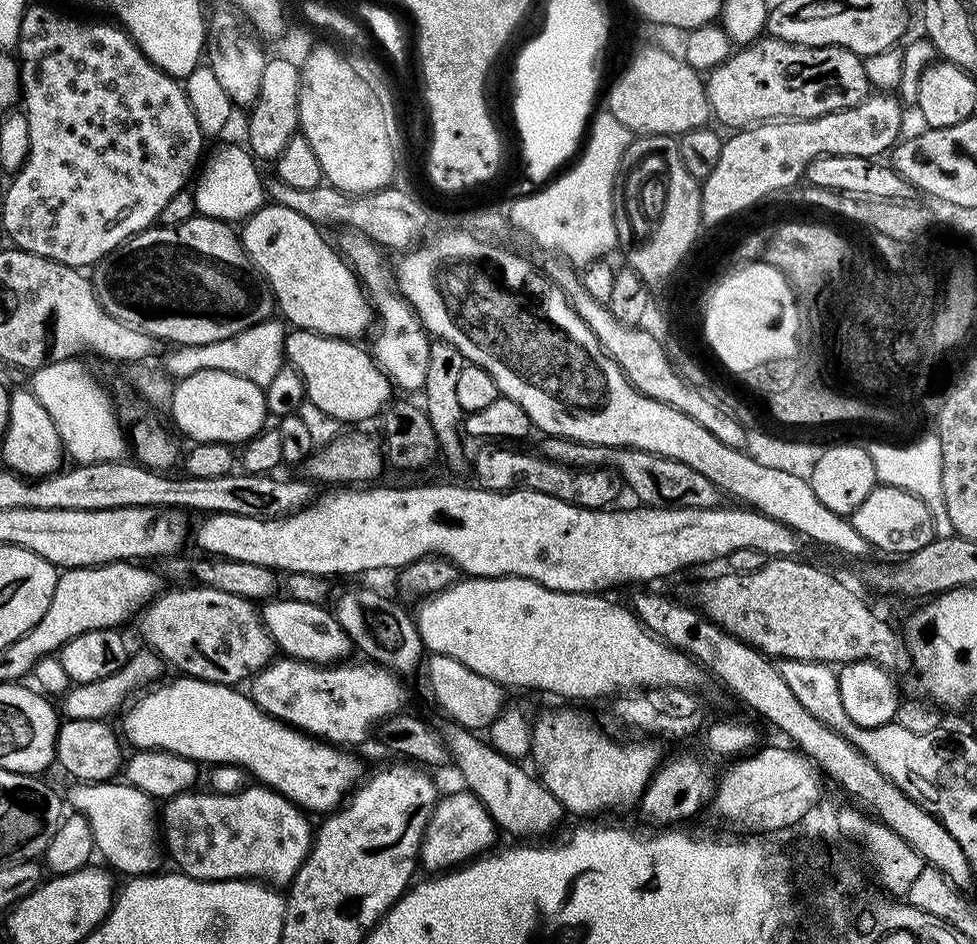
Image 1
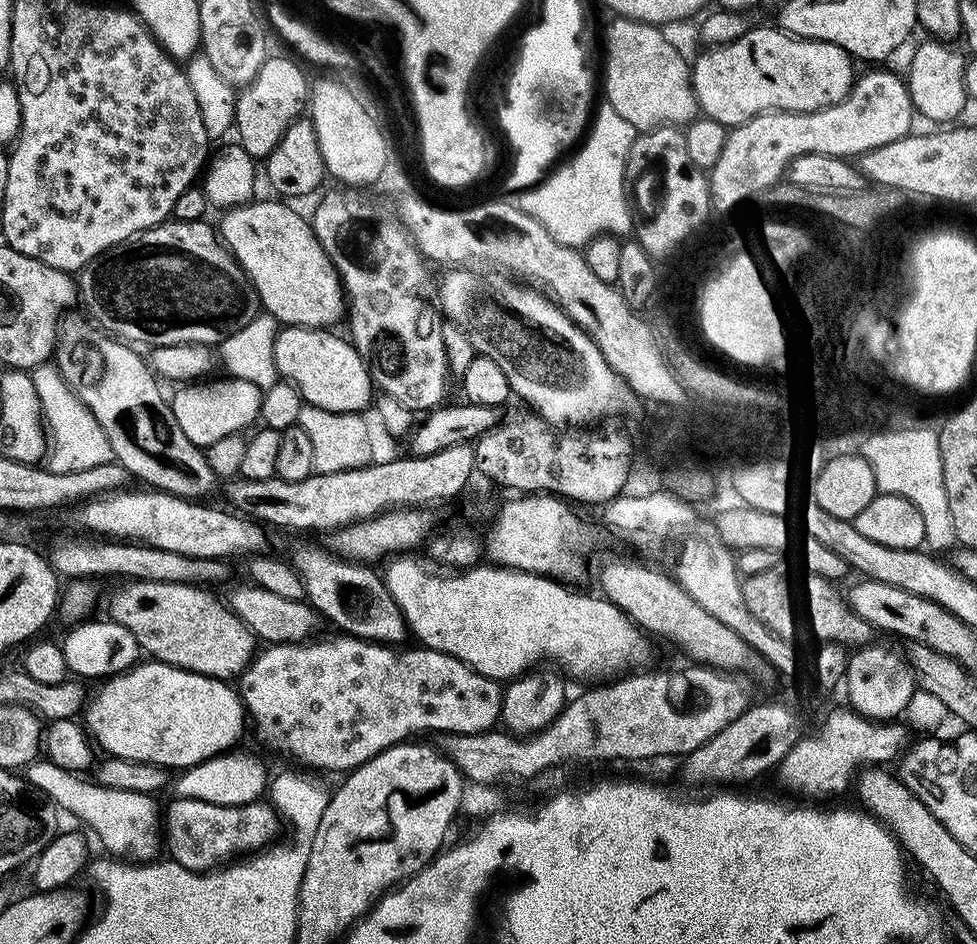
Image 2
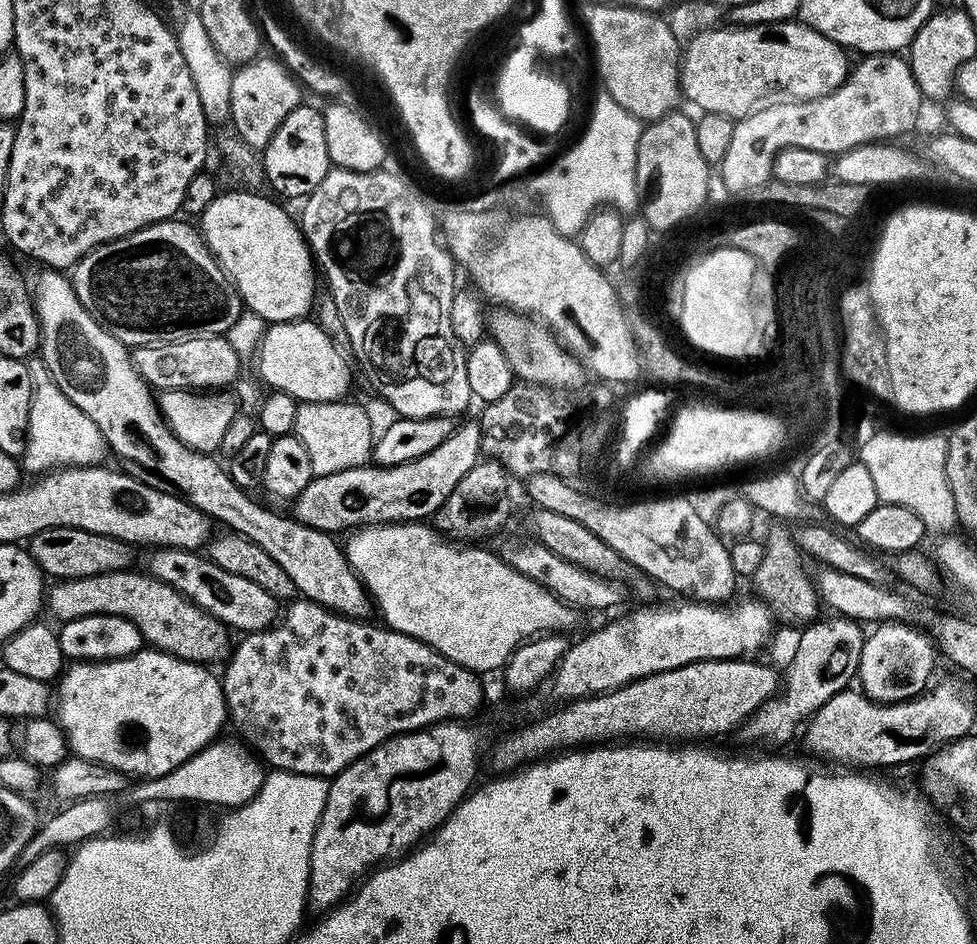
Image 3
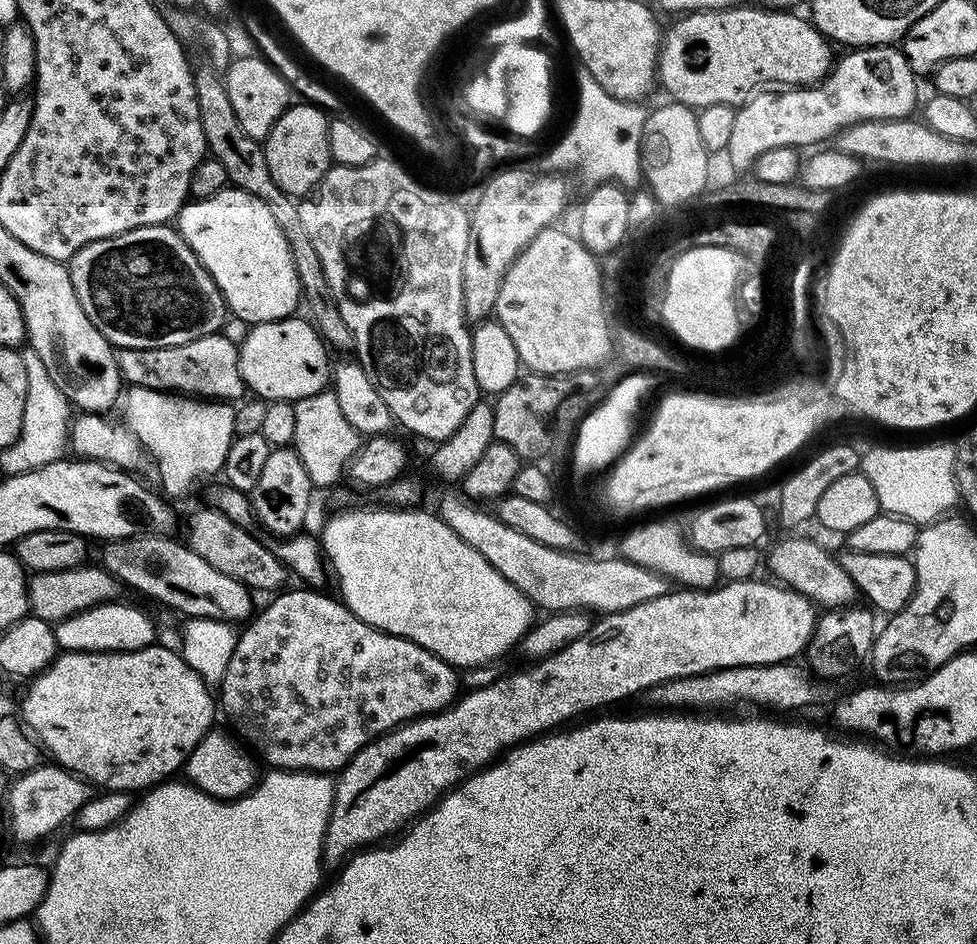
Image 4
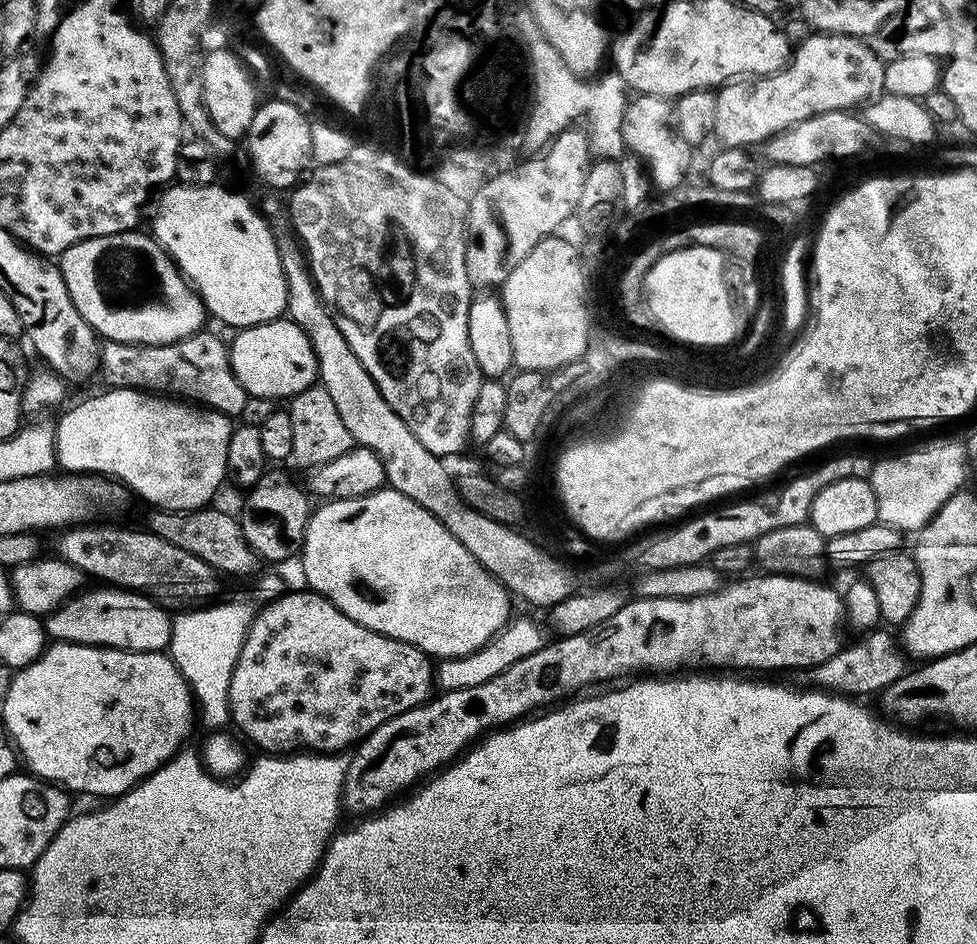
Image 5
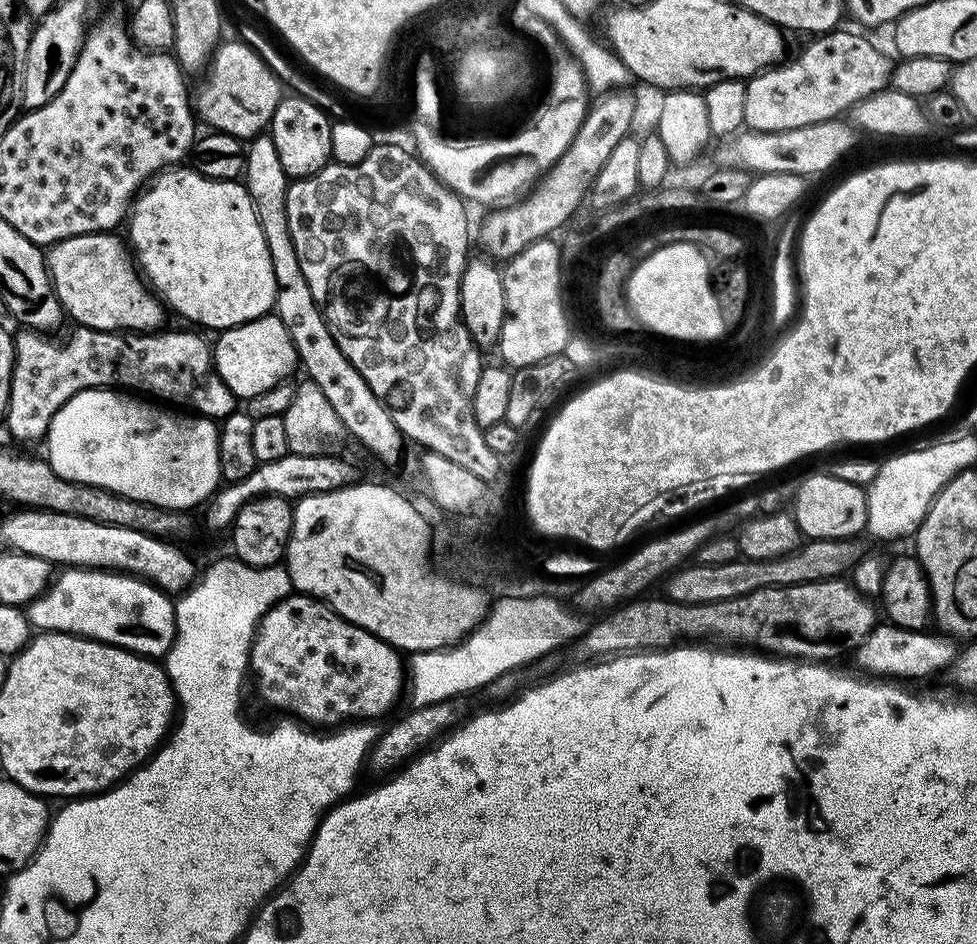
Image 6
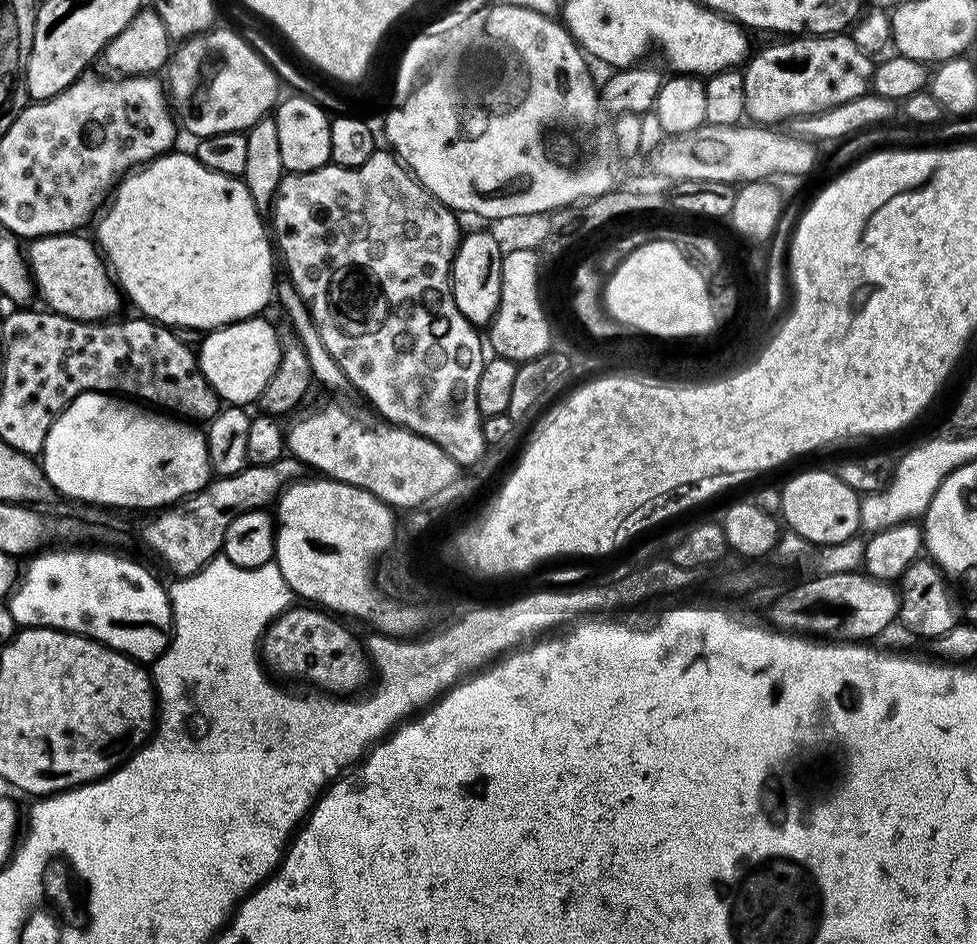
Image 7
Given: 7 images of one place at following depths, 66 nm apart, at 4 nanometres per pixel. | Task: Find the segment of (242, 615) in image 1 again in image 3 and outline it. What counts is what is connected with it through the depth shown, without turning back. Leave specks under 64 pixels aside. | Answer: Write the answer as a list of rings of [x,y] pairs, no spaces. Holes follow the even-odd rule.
[[[127,570],[121,572],[99,573],[96,576],[78,577],[76,579],[61,579],[53,583],[46,592],[46,603],[41,605],[40,623],[47,628],[53,627],[56,620],[80,620],[83,616],[125,616],[127,623],[140,631],[141,637],[148,640],[153,649],[161,652],[169,652],[180,660],[192,660],[195,664],[211,665],[211,660],[223,657],[229,651],[229,629],[220,621],[203,612],[197,604],[192,604],[178,590],[174,590],[169,584],[163,584],[161,580],[155,580],[143,571],[134,572]]]

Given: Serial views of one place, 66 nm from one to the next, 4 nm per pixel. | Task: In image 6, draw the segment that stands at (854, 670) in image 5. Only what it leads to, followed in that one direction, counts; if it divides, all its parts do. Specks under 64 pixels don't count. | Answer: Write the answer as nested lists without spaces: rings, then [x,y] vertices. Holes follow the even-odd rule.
[[[891,622],[877,623],[876,628],[870,630],[870,634],[866,634],[863,642],[854,649],[855,667],[872,678],[899,678],[904,682],[915,676],[922,678],[938,670],[945,671],[959,656],[959,643],[950,635],[930,633],[926,630],[915,632]]]

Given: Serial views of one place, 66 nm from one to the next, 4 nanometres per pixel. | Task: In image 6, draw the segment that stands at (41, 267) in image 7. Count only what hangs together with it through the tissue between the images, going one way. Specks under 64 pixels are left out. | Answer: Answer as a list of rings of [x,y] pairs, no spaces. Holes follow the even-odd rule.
[[[91,232],[59,240],[46,252],[52,289],[77,325],[103,332],[154,332],[163,329],[166,308],[142,279],[129,245],[112,232]]]

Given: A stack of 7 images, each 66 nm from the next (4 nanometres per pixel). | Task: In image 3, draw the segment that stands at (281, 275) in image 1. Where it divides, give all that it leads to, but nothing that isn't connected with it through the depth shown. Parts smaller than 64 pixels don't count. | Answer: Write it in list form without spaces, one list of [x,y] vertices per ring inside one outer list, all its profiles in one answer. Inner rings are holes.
[[[243,190],[244,192],[221,191],[206,206],[206,210],[198,217],[198,228],[203,235],[209,250],[216,257],[217,263],[228,274],[229,280],[236,286],[245,309],[260,315],[266,322],[281,324],[287,320],[305,319],[313,311],[314,295],[312,296],[312,268],[314,257],[308,241],[305,240],[300,225],[295,219],[288,217],[284,208],[279,208],[273,197],[259,196],[259,191]]]

